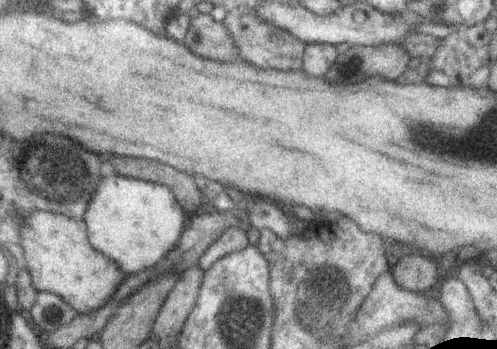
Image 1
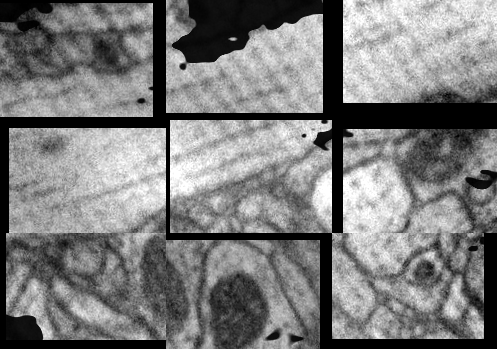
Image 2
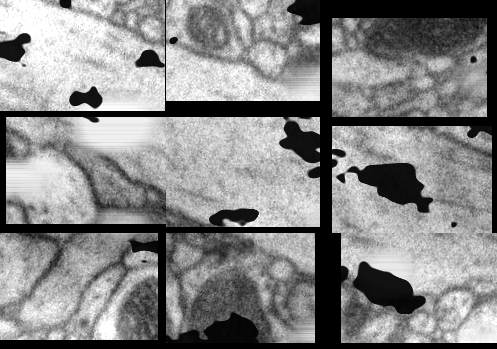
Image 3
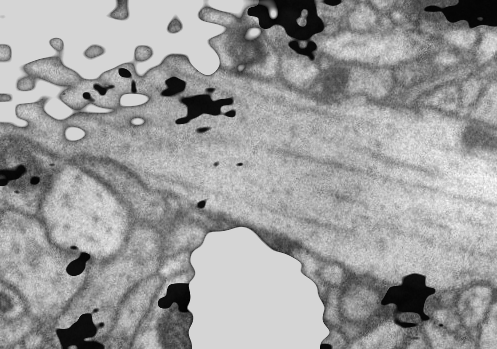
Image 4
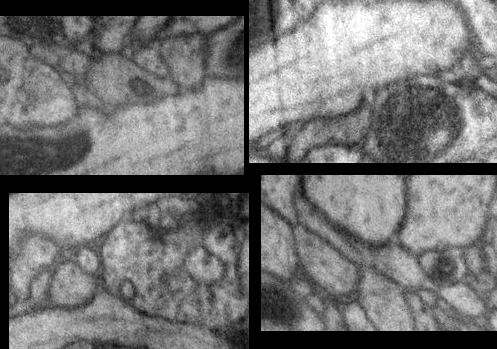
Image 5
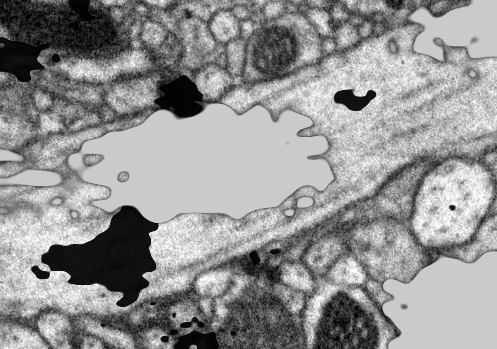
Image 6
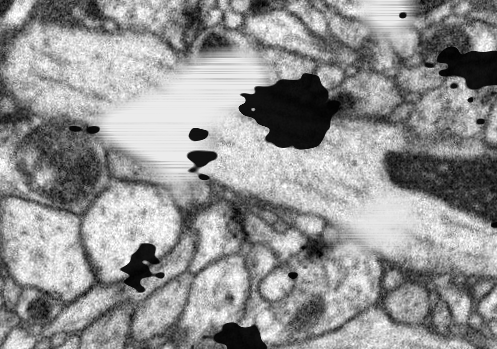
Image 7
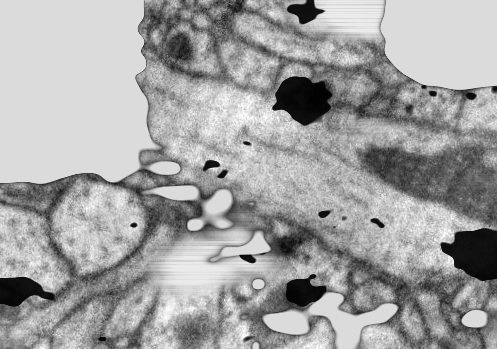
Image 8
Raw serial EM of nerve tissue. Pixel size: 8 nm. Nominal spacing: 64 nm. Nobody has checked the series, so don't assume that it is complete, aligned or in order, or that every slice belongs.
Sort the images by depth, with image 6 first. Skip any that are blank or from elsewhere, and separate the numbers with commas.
6, 3, 4, 2, 1, 8, 7, 5

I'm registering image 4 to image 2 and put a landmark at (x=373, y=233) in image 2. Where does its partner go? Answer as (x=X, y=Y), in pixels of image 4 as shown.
(x=56, y=269)

